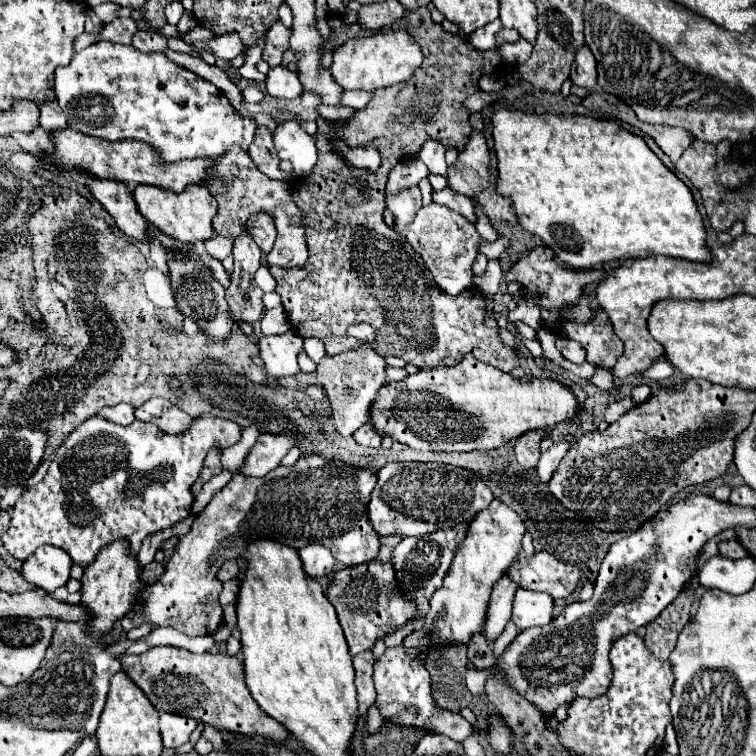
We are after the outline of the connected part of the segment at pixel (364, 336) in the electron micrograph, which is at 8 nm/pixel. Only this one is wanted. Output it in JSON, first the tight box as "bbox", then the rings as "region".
{"bbox":[349,324,375,340],"region":[[[351,324],[349,334],[357,336],[359,340],[373,340],[375,338],[375,328],[369,326],[369,324]]]}

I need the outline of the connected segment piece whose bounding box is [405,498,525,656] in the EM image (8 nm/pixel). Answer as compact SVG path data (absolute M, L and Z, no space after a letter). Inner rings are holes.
M497 498L483 512L477 512L469 522L463 542L455 550L451 568L443 578L443 586L429 600L431 610L421 620L417 630L413 630L405 638L407 650L413 650L413 654L423 656L423 650L427 650L425 646L447 642L467 644L471 634L481 632L481 628L485 626L487 604L493 584L507 572L507 568L521 552L523 534L525 534L523 520Z

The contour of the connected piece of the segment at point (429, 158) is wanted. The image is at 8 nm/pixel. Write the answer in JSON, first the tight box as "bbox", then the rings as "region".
{"bbox":[419,140,447,176],"region":[[[427,140],[427,142],[423,144],[423,150],[421,150],[419,158],[425,162],[425,166],[429,168],[429,172],[431,172],[431,174],[447,176],[445,148],[443,148],[443,144],[439,144],[437,140]]]}

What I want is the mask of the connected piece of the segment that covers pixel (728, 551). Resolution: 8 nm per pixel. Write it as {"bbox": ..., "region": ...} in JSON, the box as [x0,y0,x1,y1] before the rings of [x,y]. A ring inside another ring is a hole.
{"bbox":[719,540,747,560],"region":[[[725,540],[725,542],[719,542],[719,554],[725,556],[725,558],[733,558],[733,560],[745,558],[745,556],[747,556],[745,548],[743,548],[737,540]]]}

